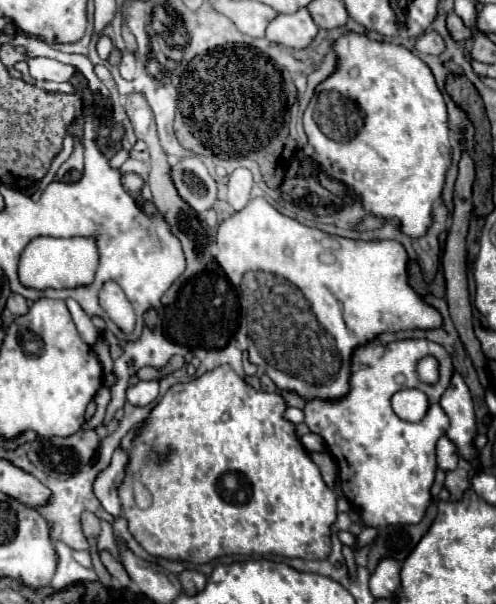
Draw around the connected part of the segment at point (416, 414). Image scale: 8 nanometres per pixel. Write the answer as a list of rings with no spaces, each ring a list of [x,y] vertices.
[[[395,393],[393,395],[393,411],[405,421],[419,421],[427,413],[425,397],[423,397],[423,401],[419,401],[419,405],[415,409],[411,409],[411,397],[399,397],[399,393]]]

